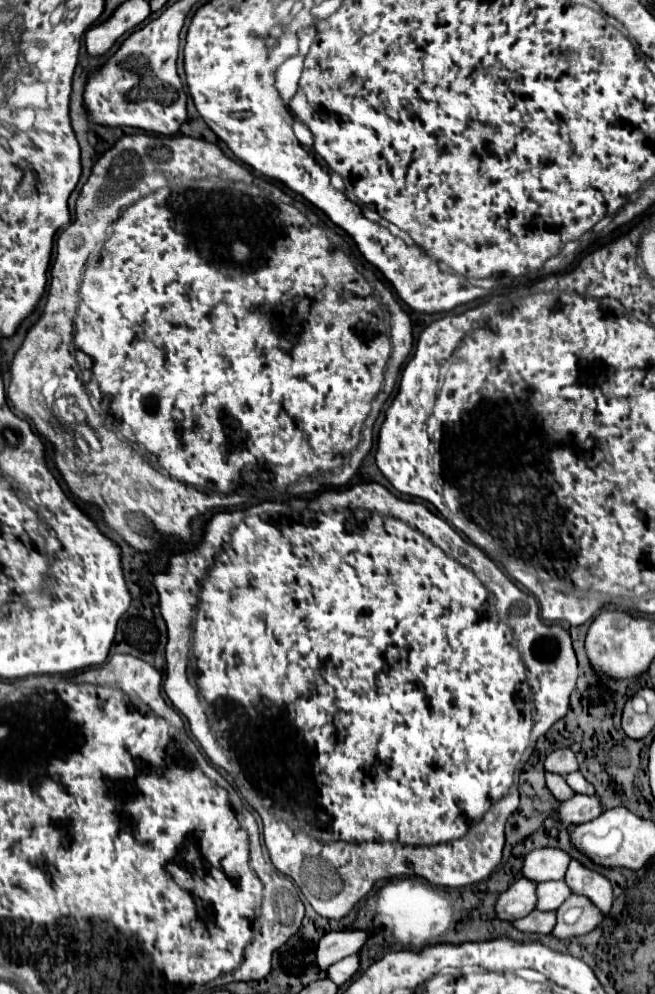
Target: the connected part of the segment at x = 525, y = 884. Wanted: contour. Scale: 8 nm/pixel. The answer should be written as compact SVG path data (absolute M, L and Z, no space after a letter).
M523 878L513 882L495 902L497 918L505 922L513 922L535 910L535 902L537 902L535 888L537 884L531 884L529 880Z

